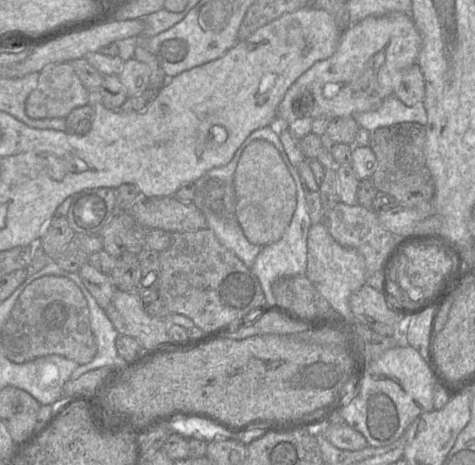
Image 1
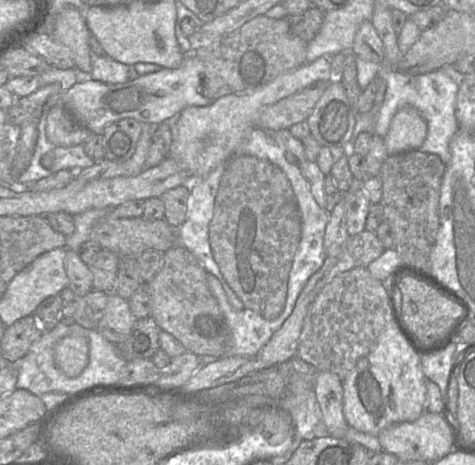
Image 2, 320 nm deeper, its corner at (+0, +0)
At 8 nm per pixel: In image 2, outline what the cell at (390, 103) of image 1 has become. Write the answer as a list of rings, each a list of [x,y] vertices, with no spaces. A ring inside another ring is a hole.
[[[356,56],[356,77],[360,88],[365,89],[375,78],[385,82],[384,98],[376,114],[368,112],[356,115],[356,124],[352,134],[353,140],[363,132],[384,137],[389,129],[390,122],[395,113],[404,107],[415,108],[427,124],[427,135],[422,145],[416,149],[422,152],[436,154],[447,164],[451,158],[449,143],[459,131],[459,124],[455,117],[456,96],[459,85],[456,84],[442,70],[433,71],[422,75],[411,75],[398,71],[386,64],[366,61]]]

